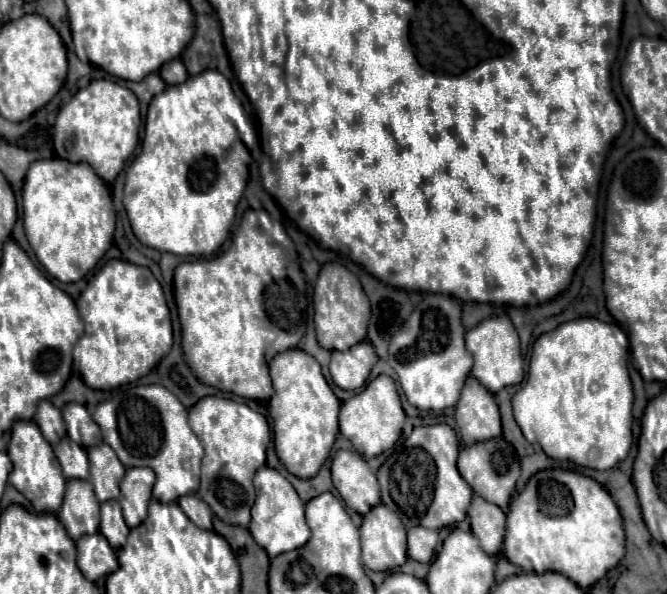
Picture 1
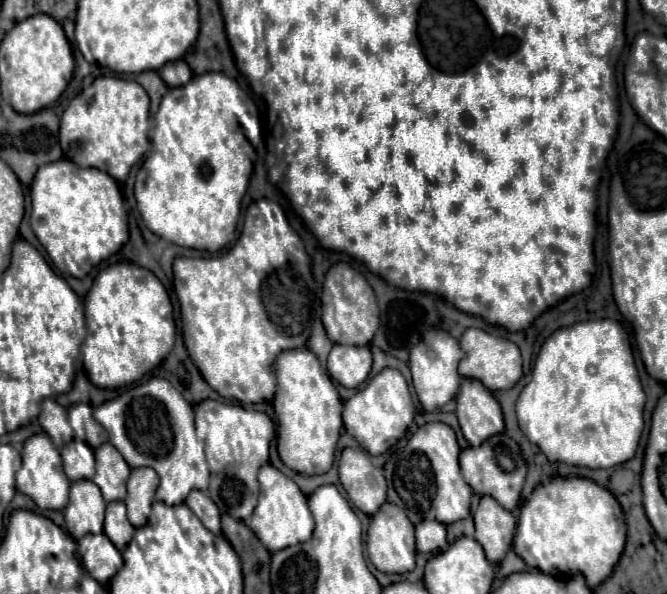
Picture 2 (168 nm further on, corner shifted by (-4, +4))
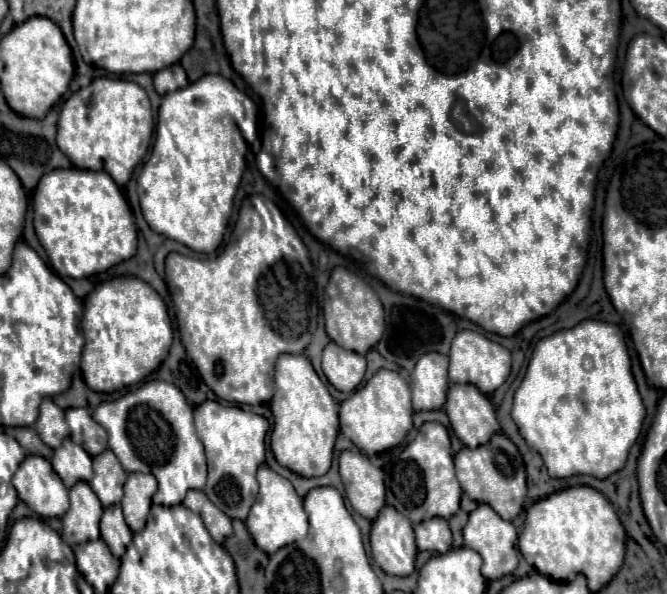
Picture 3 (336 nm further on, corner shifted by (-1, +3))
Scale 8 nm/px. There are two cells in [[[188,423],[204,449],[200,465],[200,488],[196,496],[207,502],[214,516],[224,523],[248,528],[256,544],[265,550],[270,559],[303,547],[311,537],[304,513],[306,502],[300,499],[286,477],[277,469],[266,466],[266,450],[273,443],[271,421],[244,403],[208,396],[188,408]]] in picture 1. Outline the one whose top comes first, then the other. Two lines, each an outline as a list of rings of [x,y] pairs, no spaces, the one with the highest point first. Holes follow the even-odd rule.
[[[208,396],[188,408],[188,423],[204,449],[200,465],[200,488],[196,496],[207,502],[214,516],[219,517],[220,521],[248,528],[251,521],[250,511],[256,500],[253,478],[259,468],[266,466],[266,450],[273,443],[271,421],[244,403]]]
[[[263,466],[253,478],[256,500],[251,508],[248,530],[270,559],[291,550],[300,549],[311,537],[304,513],[306,502],[300,499],[293,485],[277,469]]]

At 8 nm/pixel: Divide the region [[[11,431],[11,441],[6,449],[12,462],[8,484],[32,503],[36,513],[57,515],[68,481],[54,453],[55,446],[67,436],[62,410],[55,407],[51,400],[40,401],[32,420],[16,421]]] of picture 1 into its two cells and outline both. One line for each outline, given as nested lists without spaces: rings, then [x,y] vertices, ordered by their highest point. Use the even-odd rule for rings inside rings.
[[[45,399],[39,402],[32,421],[39,427],[45,440],[52,448],[67,436],[66,423],[62,416],[62,410],[55,407],[51,400]]]
[[[32,420],[16,421],[12,426],[11,441],[6,449],[12,462],[8,484],[13,485],[33,505],[36,513],[57,515],[66,490],[66,479],[56,460],[54,448],[45,440]]]

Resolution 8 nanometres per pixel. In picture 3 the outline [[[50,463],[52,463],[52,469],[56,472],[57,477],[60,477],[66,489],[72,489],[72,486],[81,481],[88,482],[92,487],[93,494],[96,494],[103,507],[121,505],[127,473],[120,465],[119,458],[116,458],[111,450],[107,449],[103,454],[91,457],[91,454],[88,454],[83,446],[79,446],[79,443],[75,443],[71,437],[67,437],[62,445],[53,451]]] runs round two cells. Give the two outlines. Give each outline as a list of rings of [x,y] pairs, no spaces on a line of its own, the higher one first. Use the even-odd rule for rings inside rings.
[[[67,437],[62,445],[53,451],[52,469],[60,477],[66,489],[72,489],[78,482],[90,482],[93,478],[93,457],[79,443]]]
[[[111,450],[93,456],[93,478],[89,485],[103,507],[121,505],[126,481],[127,473]]]

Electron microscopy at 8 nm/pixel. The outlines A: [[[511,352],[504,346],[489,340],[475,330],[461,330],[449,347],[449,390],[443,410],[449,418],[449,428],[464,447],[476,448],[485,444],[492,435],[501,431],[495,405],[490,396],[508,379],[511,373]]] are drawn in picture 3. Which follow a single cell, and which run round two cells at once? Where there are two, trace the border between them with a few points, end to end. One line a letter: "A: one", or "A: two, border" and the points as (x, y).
A: two, border (450, 383), (471, 382), (489, 396)

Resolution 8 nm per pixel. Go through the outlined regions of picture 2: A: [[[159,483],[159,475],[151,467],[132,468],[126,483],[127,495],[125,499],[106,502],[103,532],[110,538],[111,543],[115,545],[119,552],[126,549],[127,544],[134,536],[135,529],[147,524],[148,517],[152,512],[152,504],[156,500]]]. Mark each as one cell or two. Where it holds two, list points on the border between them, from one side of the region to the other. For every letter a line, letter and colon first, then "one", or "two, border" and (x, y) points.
A: two, border (124, 500), (126, 517), (136, 527)

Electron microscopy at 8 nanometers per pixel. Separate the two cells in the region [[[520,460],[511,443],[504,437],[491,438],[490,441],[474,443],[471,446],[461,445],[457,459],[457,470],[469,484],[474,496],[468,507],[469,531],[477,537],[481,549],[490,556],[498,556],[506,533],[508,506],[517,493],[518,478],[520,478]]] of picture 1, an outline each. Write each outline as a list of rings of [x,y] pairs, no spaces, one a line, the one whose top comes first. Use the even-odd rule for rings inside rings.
[[[500,436],[471,446],[461,445],[457,470],[474,494],[480,495],[483,500],[490,501],[492,505],[498,505],[503,512],[508,512],[510,501],[517,493],[518,478],[522,472],[520,460],[513,445]]]
[[[474,494],[468,507],[469,531],[477,537],[481,549],[490,556],[498,556],[506,533],[506,512],[498,505]]]

